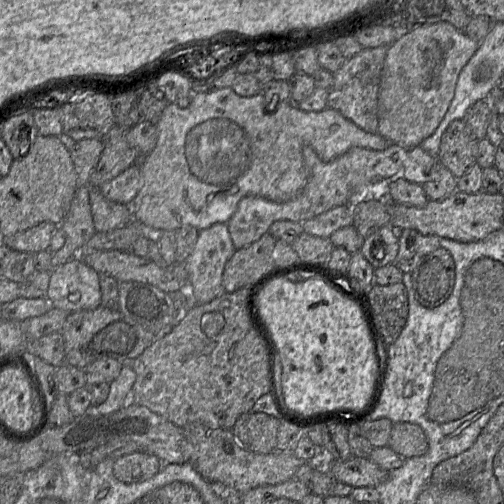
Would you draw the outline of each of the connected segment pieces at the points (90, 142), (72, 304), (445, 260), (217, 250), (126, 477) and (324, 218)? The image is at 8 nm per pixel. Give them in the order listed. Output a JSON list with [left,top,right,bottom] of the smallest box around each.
[[58,133,103,187],[47,257,101,313],[410,247,456,309],[184,223,235,304],[113,451,163,483],[303,204,354,238]]

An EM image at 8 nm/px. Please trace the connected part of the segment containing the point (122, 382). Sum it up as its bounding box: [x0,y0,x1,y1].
[85,363,136,416]

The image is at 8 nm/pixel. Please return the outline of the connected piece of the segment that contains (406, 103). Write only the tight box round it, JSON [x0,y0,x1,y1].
[378,21,479,147]

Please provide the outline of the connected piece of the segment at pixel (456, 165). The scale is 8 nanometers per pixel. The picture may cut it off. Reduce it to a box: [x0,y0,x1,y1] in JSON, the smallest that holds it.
[438,118,479,178]

